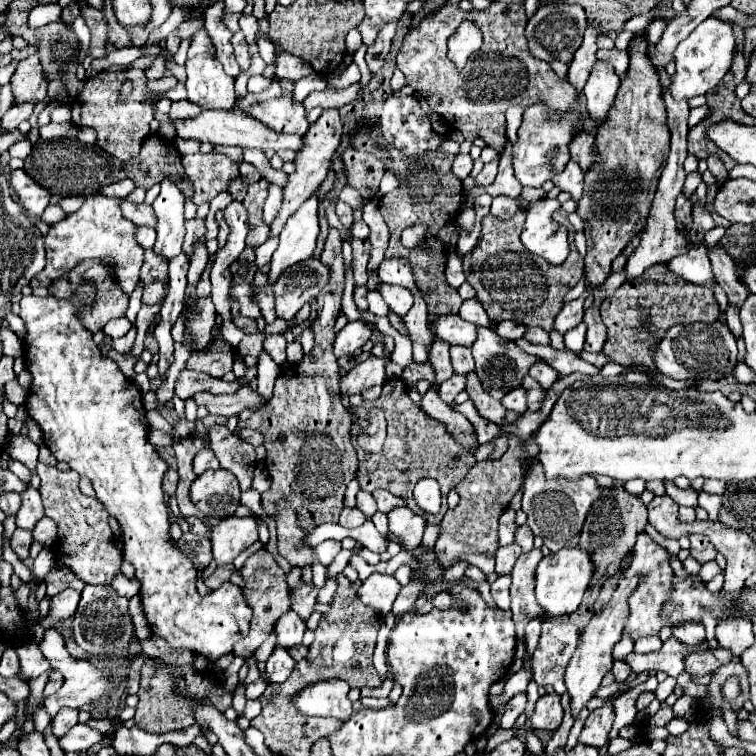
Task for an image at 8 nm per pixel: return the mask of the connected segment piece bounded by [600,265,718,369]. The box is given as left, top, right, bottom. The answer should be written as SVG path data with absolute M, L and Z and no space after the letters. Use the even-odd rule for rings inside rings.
M654 265L646 269L640 279L634 279L632 283L622 283L616 293L602 303L600 315L604 325L608 327L608 339L602 353L612 363L624 367L646 365L654 369L654 353L658 349L658 343L664 339L664 333L672 325L684 321L716 321L718 303L710 289L684 281L682 277L670 273L666 265Z

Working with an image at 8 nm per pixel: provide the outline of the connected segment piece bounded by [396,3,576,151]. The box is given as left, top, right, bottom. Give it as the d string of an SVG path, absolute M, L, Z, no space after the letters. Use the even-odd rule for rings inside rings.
M492 3L488 9L474 11L462 11L458 5L444 5L436 13L422 17L422 21L408 31L396 57L398 69L406 75L406 83L426 99L430 109L454 125L454 129L462 131L464 139L472 141L476 135L482 135L486 145L500 151L506 141L504 111L512 103L528 107L542 101L562 111L576 101L574 87L560 79L550 63L532 57L524 37L524 23L524 5ZM462 19L474 19L482 27L484 45L474 53L468 65L458 71L446 57L446 41Z

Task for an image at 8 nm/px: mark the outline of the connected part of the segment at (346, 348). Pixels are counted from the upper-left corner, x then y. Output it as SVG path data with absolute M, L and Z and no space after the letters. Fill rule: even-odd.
M352 321L348 323L338 335L336 335L336 341L334 341L334 355L340 359L340 357L346 357L346 355L352 355L354 351L360 351L360 347L370 339L370 329L362 323L362 321Z

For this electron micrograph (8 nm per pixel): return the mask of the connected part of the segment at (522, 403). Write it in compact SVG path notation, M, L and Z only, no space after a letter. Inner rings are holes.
M522 387L512 389L508 395L504 395L502 405L504 405L506 409L512 409L512 411L518 411L518 413L524 413L524 411L526 411L526 395L524 395L524 389L522 389Z

